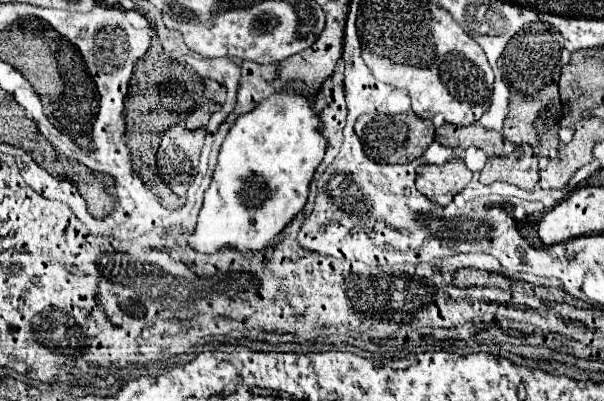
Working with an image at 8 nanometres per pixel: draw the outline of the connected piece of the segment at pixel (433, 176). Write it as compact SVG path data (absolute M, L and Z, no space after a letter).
M451 159L443 165L419 165L417 189L431 201L447 205L471 181L471 171L463 159Z

